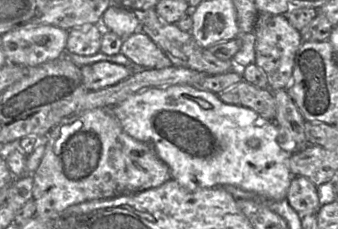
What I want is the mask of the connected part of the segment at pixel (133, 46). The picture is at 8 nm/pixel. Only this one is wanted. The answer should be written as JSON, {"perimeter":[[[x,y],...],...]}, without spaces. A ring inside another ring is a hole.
{"perimeter":[[[140,29],[123,40],[120,53],[144,69],[171,66],[163,51]]]}

